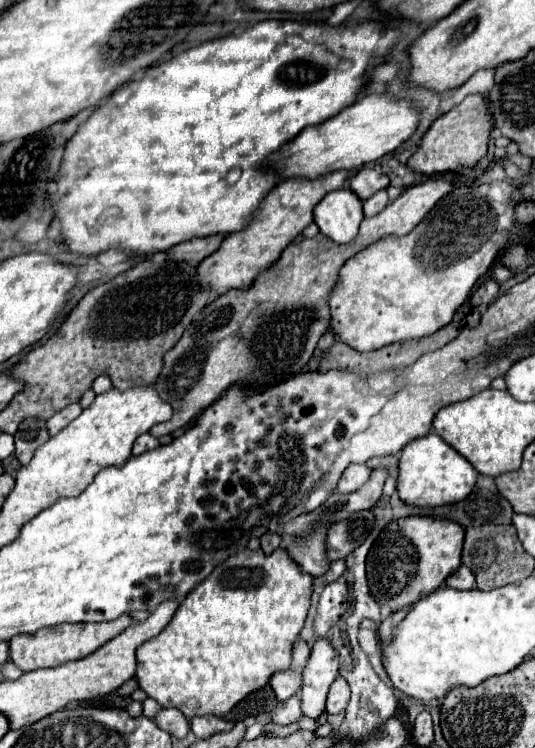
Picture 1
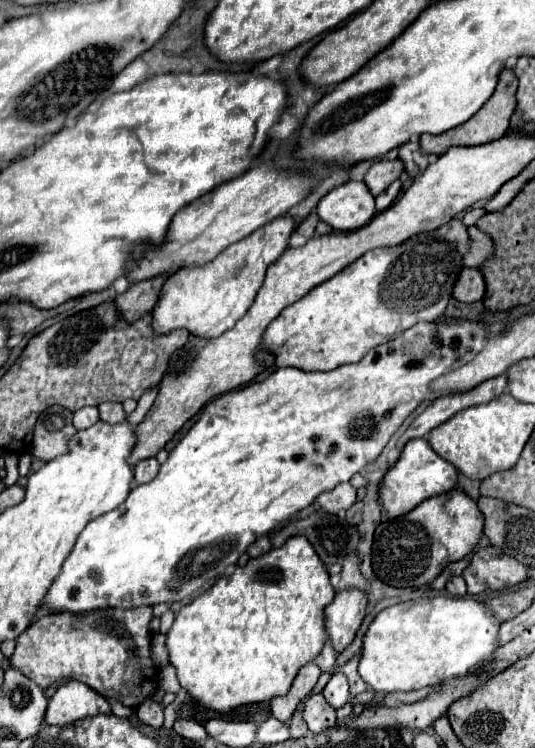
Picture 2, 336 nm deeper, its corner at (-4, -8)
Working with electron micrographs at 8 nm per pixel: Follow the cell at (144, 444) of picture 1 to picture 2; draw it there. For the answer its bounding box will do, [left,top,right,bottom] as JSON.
[134,458,160,484]

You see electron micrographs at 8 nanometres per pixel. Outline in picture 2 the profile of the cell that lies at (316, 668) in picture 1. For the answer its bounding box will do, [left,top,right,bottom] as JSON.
[166,536,368,712]

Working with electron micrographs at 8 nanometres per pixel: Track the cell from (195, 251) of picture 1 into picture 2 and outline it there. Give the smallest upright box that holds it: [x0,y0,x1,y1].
[114,274,170,324]

